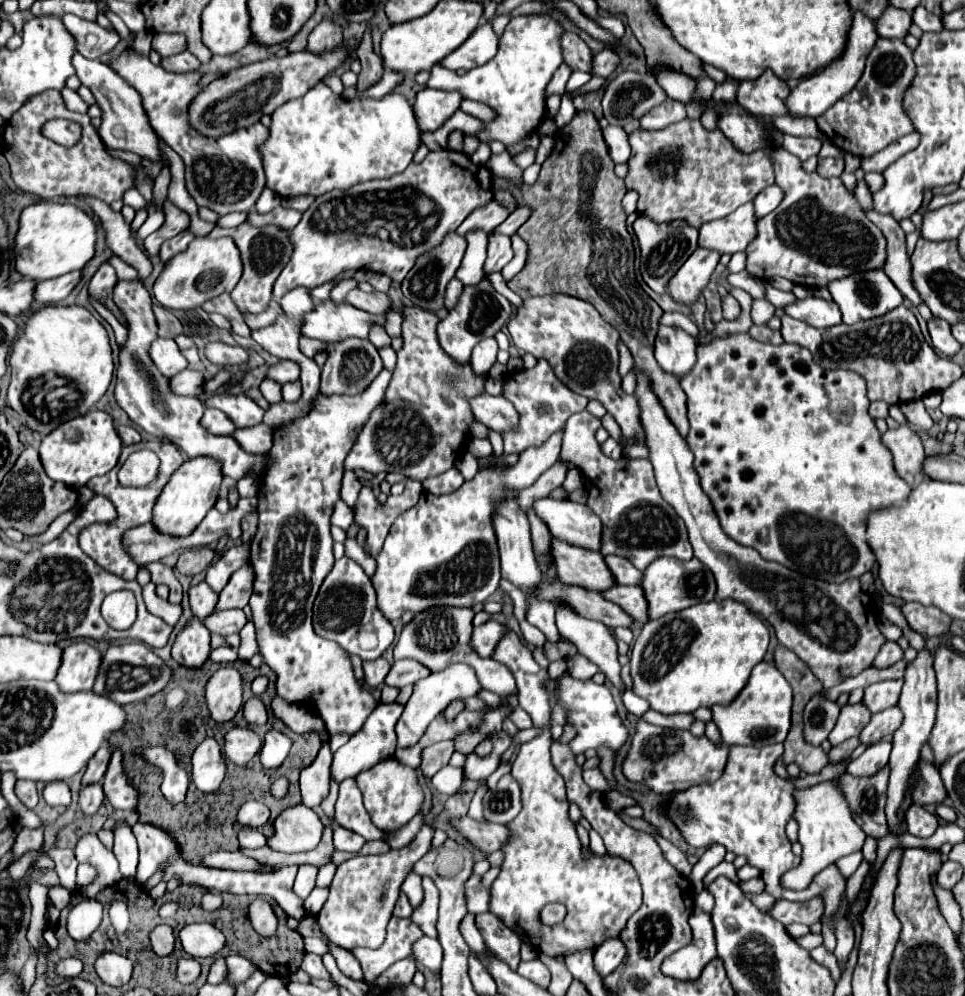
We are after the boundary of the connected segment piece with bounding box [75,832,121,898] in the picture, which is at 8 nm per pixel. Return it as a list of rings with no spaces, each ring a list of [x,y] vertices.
[[[95,832],[85,834],[75,846],[75,858],[81,864],[91,864],[97,870],[97,878],[81,890],[87,898],[95,898],[103,888],[115,886],[121,880],[115,854],[97,838]]]

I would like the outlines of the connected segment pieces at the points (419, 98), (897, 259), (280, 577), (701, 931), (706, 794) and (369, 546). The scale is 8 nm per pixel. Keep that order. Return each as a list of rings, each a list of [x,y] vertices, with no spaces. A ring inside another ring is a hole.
[[[423,88],[421,92],[417,92],[413,112],[419,130],[421,132],[437,130],[459,108],[459,102],[461,96],[457,92],[443,92],[433,88]]]
[[[875,210],[867,212],[867,218],[871,218],[873,224],[879,226],[883,236],[887,238],[887,260],[883,270],[887,272],[891,282],[899,288],[899,292],[917,308],[919,304],[923,304],[923,300],[911,282],[911,260],[907,254],[905,232],[899,228],[897,220],[893,220],[891,216],[883,216]]]
[[[383,368],[381,374],[361,394],[325,396],[319,392],[311,402],[307,414],[273,430],[273,448],[267,454],[267,468],[259,478],[259,528],[251,542],[251,566],[255,570],[255,588],[249,600],[257,644],[263,662],[277,674],[277,694],[285,700],[311,706],[323,718],[329,734],[357,732],[363,726],[365,718],[377,706],[377,700],[369,694],[369,690],[355,680],[347,654],[335,642],[323,640],[315,634],[311,624],[311,608],[323,578],[333,568],[331,512],[335,510],[335,504],[341,500],[345,458],[353,450],[359,430],[363,428],[363,424],[367,424],[371,412],[385,402],[385,392],[391,378],[393,372]]]
[[[697,910],[691,914],[689,924],[693,928],[693,942],[675,954],[671,954],[661,970],[667,976],[679,978],[679,980],[695,980],[699,978],[699,972],[703,970],[703,964],[713,960],[717,956],[715,950],[715,928],[711,924],[711,916],[703,910]]]
[[[769,744],[763,748],[755,746],[733,746],[727,768],[723,776],[713,784],[693,786],[685,792],[679,792],[671,806],[669,818],[677,824],[683,838],[691,846],[711,846],[723,844],[729,852],[737,856],[745,856],[751,866],[761,868],[761,878],[765,880],[765,890],[785,900],[809,900],[811,896],[821,894],[825,898],[825,920],[839,906],[839,896],[845,890],[845,880],[839,876],[839,868],[835,864],[827,866],[811,880],[811,884],[801,892],[783,890],[779,886],[779,878],[785,870],[801,864],[801,857],[791,852],[791,844],[785,836],[785,824],[791,818],[795,802],[791,800],[793,786],[775,774],[775,762],[783,756],[783,744]]]
[[[405,480],[405,492],[401,496],[389,496],[385,504],[381,504],[371,486],[363,486],[357,502],[355,502],[355,522],[367,530],[367,538],[363,544],[363,550],[369,556],[377,556],[383,548],[383,540],[395,522],[399,514],[403,514],[407,508],[411,508],[423,492],[423,486],[419,480]]]

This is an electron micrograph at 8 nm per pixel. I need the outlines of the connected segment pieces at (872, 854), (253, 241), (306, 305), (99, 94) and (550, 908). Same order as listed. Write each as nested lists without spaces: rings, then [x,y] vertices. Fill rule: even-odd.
[[[867,836],[865,843],[862,847],[862,852],[863,852],[864,858],[870,864],[874,863],[876,860],[876,857],[877,857],[876,850],[877,850],[877,840]]]
[[[241,224],[235,228],[219,228],[215,226],[213,232],[209,234],[211,238],[223,238],[223,236],[231,236],[233,242],[237,244],[239,252],[241,252],[241,260],[243,260],[243,276],[239,280],[239,284],[233,288],[231,298],[237,304],[237,308],[241,312],[263,312],[271,300],[271,288],[273,282],[277,280],[277,276],[281,274],[283,266],[287,264],[289,256],[291,256],[291,242],[289,242],[289,232],[281,230],[277,226],[263,226],[263,228],[255,228],[251,224]]]
[[[293,288],[291,292],[287,292],[279,304],[285,308],[285,314],[289,320],[293,322],[299,322],[301,316],[305,312],[309,312],[313,308],[313,300],[311,300],[311,294],[309,294],[309,288]]]
[[[75,52],[71,62],[73,62],[77,78],[81,80],[83,86],[87,86],[93,92],[93,96],[97,98],[97,104],[103,110],[103,124],[99,128],[99,136],[105,142],[105,146],[113,150],[129,150],[153,162],[157,160],[165,162],[165,156],[159,150],[157,136],[151,130],[147,114],[143,110],[139,92],[135,92],[135,88],[131,88],[115,70],[111,70],[107,64],[101,64],[99,60],[87,60],[85,56]]]
[[[548,904],[541,910],[541,922],[543,924],[559,924],[565,918],[565,906],[563,904]]]

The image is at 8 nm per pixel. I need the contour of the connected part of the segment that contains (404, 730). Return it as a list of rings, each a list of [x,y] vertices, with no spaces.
[[[453,664],[449,666],[447,670],[443,672],[433,672],[429,674],[427,678],[419,680],[415,684],[415,690],[413,690],[413,696],[409,698],[409,702],[405,704],[405,712],[403,716],[399,718],[397,722],[397,748],[411,748],[415,746],[421,736],[425,734],[427,726],[431,724],[431,720],[445,708],[449,706],[451,700],[455,698],[469,698],[469,696],[475,696],[479,692],[479,682],[475,678],[475,672],[473,668],[469,668],[467,664]]]

